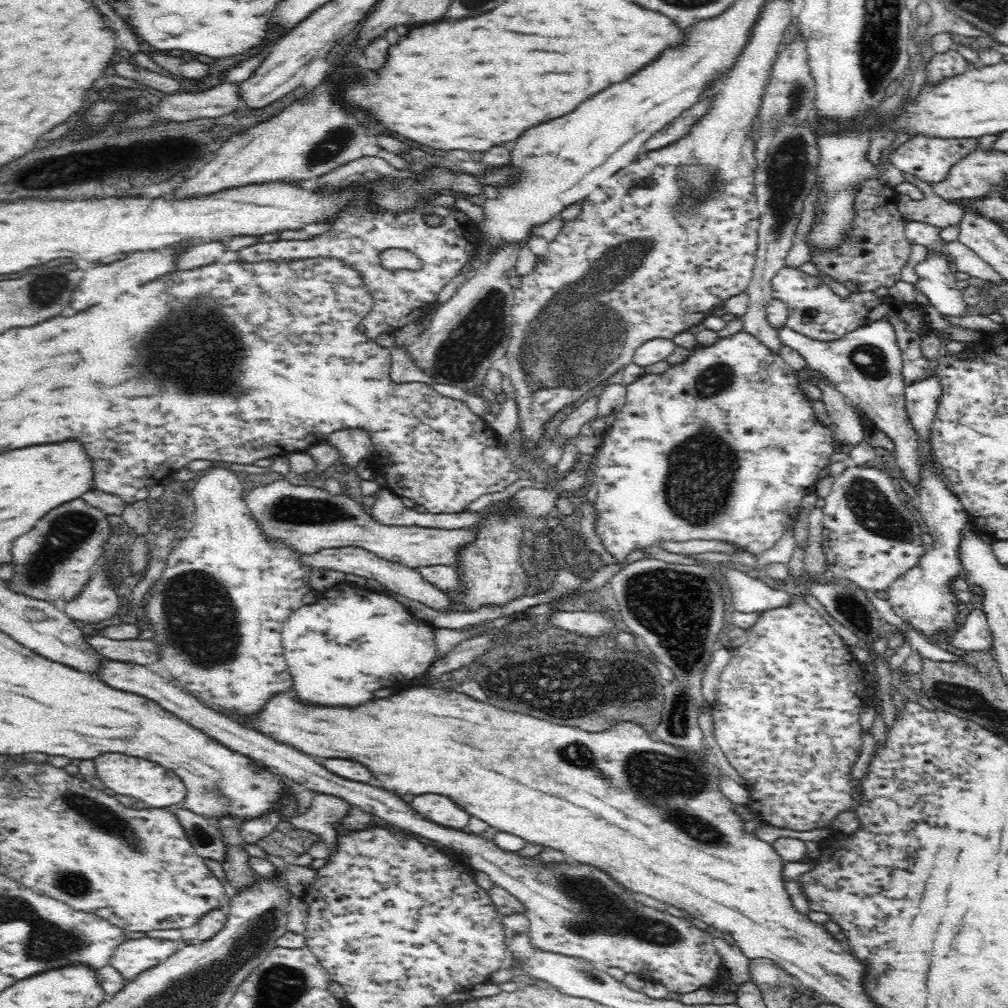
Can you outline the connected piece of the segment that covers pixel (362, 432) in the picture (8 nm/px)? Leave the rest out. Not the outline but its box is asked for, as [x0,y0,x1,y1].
[326,426,375,468]

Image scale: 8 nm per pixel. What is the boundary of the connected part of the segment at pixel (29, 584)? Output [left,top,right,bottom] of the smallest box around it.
[8,497,109,604]

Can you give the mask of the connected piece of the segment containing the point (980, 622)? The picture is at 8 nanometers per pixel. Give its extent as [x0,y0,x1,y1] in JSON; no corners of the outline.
[951,609,993,652]

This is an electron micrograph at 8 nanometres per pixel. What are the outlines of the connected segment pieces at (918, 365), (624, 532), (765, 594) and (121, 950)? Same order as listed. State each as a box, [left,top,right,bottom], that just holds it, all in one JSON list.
[[770,264,931,386],[592,331,837,564],[720,567,790,613],[108,938,182,978]]

